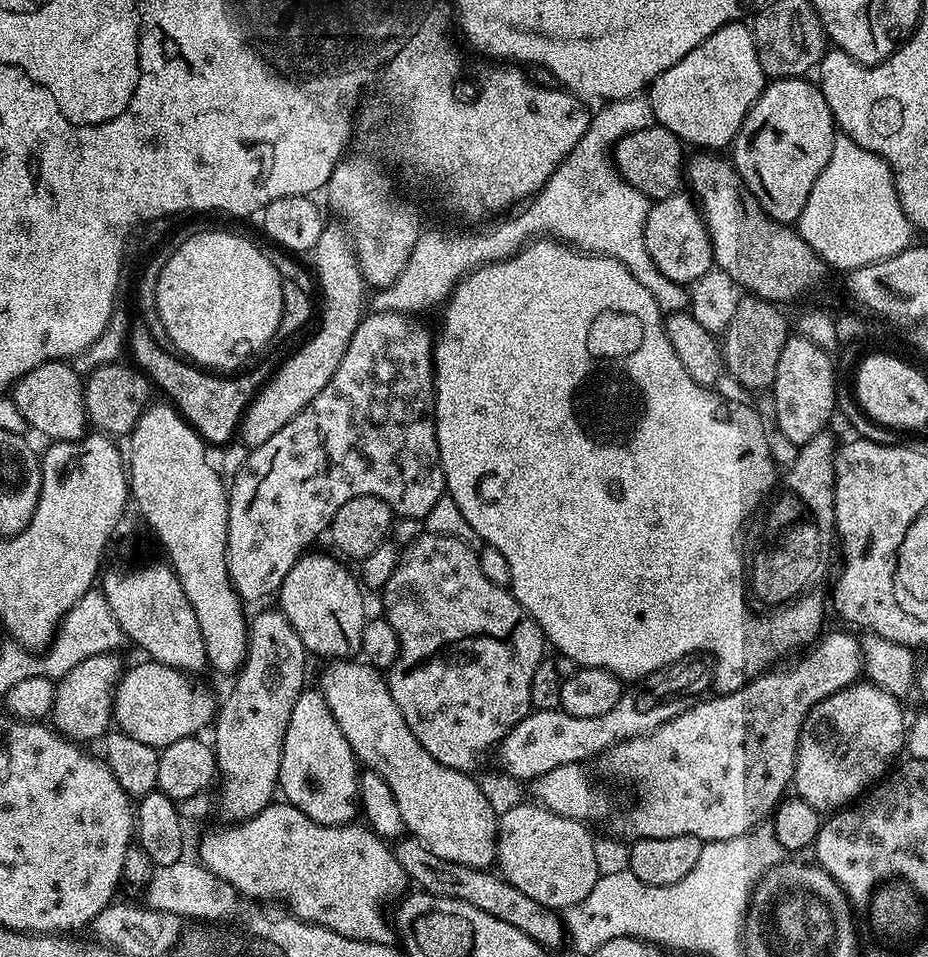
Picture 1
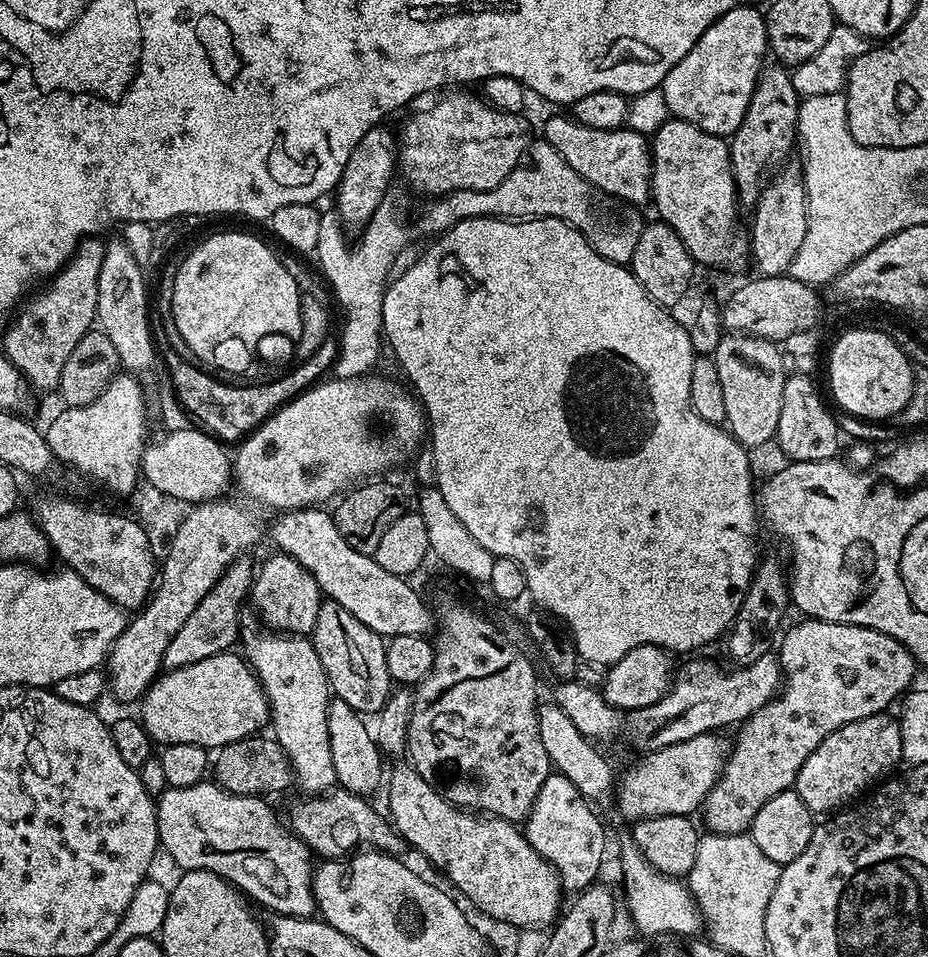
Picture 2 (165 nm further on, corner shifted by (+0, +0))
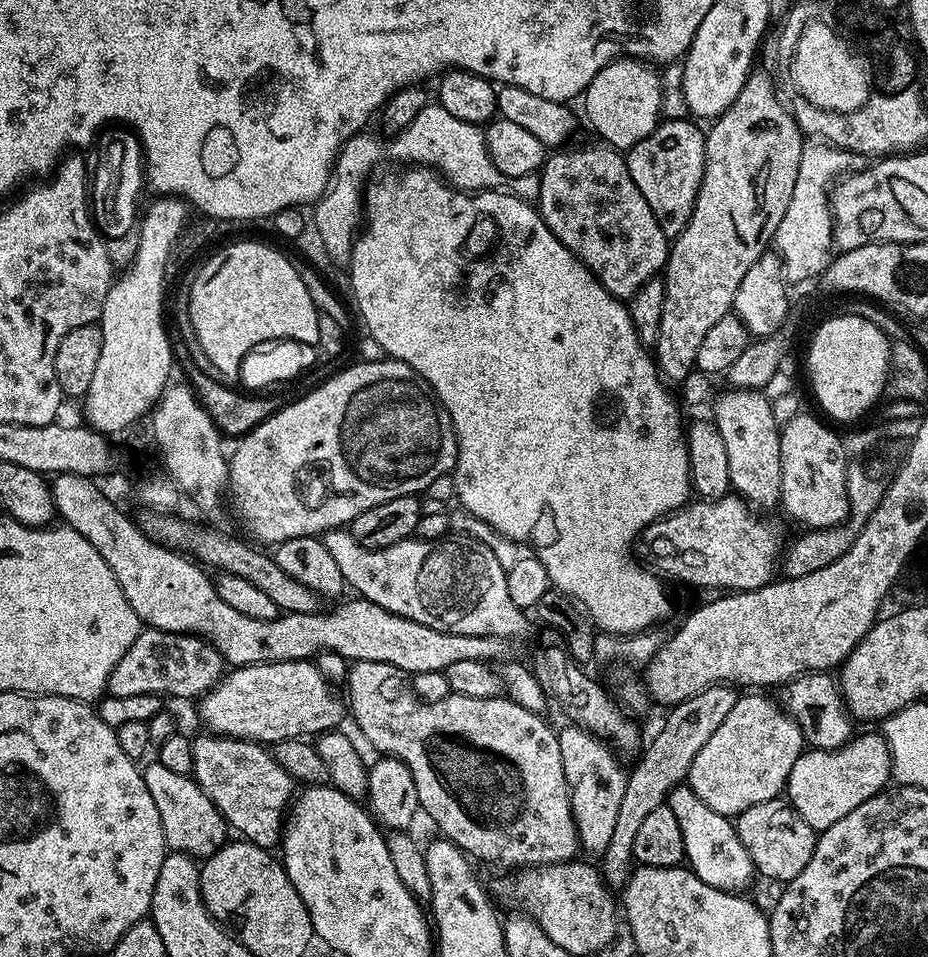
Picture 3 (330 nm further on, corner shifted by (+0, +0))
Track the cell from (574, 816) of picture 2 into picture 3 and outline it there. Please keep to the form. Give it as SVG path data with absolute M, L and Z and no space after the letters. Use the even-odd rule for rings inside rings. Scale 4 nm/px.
M567 726L559 729L562 750L562 770L566 774L568 793L572 803L572 817L576 823L576 839L593 858L603 856L610 838L614 835L614 825L618 819L618 806L622 794L626 794L628 772L616 759L617 753L600 737L592 735L584 728Z

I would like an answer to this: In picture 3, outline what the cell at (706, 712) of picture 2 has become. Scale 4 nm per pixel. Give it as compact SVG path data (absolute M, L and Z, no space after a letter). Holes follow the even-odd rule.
M805 672L802 676L795 676L779 689L779 703L792 721L800 727L805 741L812 748L840 748L847 744L854 735L854 717L844 704L844 696L840 693L840 686L835 675L828 672Z

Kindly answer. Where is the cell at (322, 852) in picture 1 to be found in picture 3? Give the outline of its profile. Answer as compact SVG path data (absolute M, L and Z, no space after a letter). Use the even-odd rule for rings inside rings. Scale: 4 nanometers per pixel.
M158 762L147 764L142 768L146 790L150 790L154 806L158 806L158 818L162 818L162 834L169 849L184 852L193 858L207 858L215 854L229 839L230 829L214 802L210 802L208 795L198 787L191 775L174 774L174 770Z

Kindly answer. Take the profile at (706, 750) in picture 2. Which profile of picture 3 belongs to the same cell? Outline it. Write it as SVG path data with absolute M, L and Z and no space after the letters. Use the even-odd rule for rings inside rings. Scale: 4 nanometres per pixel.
M752 694L756 696L741 695L734 702L734 710L730 710L730 714L726 714L726 719L722 721L722 726L718 726L718 730L714 730L714 734L706 742L706 746L702 746L702 750L698 750L698 755L694 757L694 762L690 762L690 770L686 781L687 787L694 790L694 794L698 794L698 798L702 798L702 802L706 802L706 806L710 806L710 810L718 810L718 814L729 818L735 818L743 814L746 810L750 810L750 806L758 806L758 802L770 802L777 799L785 791L788 779L790 778L790 770L794 770L794 762L798 762L798 758L806 750L806 741L802 730L792 721L791 716L784 711L783 707L775 699L767 700L766 697L760 696L764 694Z

